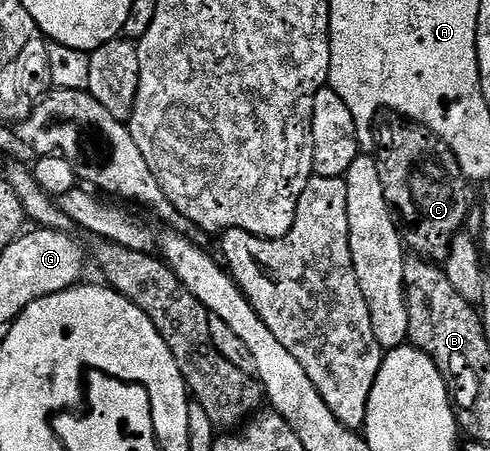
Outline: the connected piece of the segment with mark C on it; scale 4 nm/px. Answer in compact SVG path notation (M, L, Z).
M391 114L389 118L378 131L386 199L404 224L404 239L409 250L426 261L445 261L450 256L450 243L467 226L472 211L472 184L460 169L456 153L424 124L401 115Z

